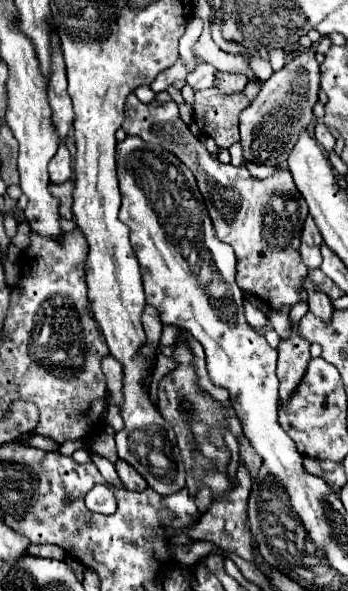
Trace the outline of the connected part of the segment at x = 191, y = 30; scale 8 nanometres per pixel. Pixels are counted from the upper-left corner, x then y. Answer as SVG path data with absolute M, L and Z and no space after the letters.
M192 18L186 26L186 34L180 38L180 58L186 60L186 66L188 66L188 72L192 72L198 64L194 52L192 52L192 46L196 44L198 37L200 37L203 31L202 18Z

